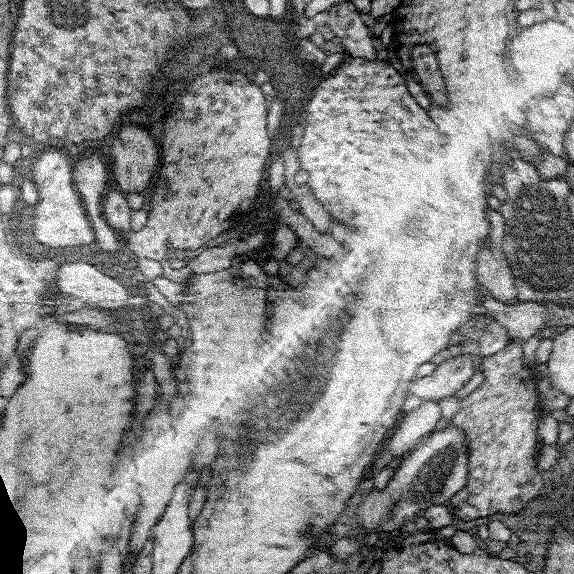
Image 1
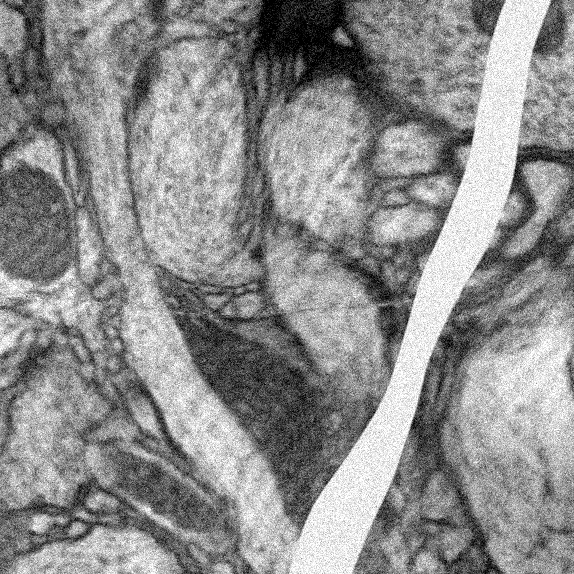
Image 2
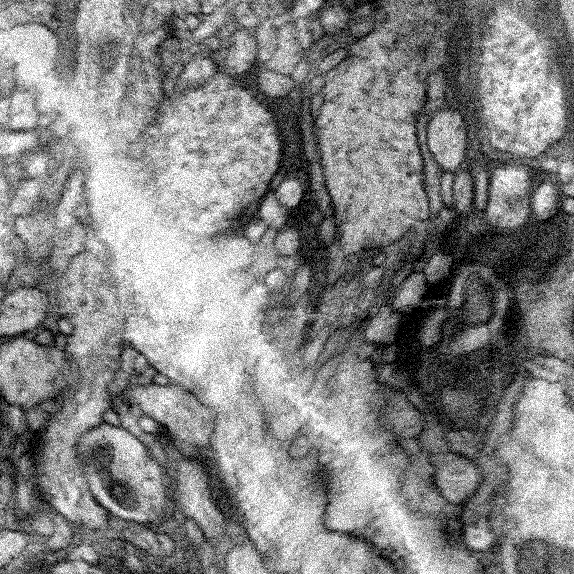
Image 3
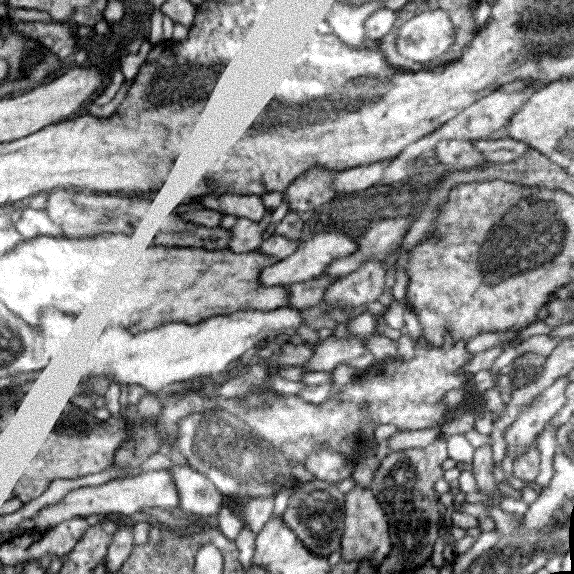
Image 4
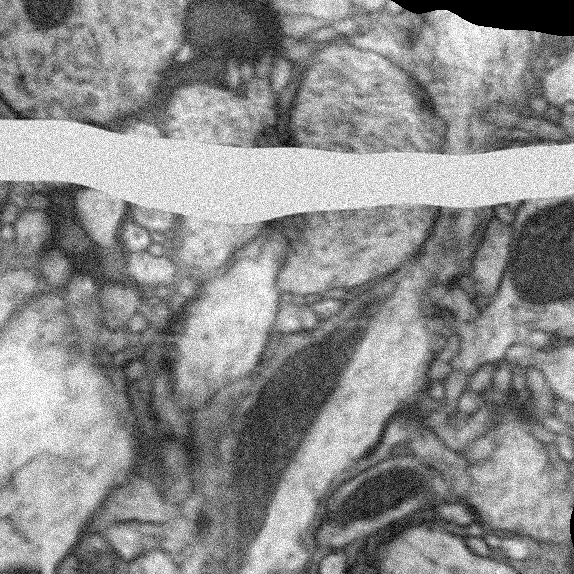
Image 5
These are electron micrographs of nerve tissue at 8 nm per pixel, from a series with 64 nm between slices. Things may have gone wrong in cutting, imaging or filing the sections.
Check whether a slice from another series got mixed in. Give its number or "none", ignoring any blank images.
4

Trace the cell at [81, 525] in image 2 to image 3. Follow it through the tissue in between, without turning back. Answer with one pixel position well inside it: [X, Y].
[87, 554]

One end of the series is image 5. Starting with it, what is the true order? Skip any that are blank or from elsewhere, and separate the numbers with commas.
5, 2, 1, 3

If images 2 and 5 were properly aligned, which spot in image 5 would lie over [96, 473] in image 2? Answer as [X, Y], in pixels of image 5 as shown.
[457, 491]

